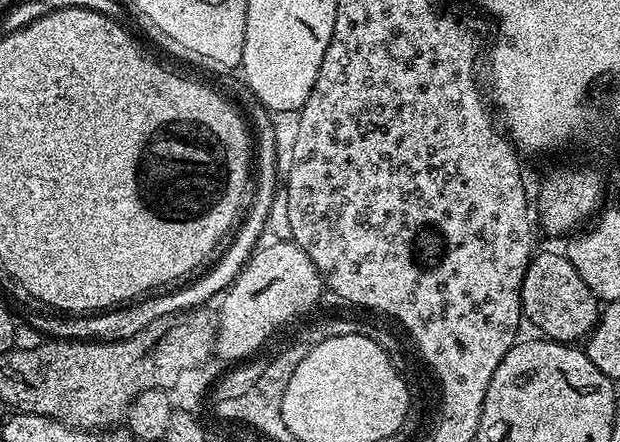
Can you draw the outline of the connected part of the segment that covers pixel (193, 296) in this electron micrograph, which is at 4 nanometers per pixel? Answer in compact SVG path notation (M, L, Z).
M268 120L254 123L254 126L258 128L259 133L253 136L253 193L250 195L249 205L246 207L245 213L242 215L241 221L234 231L234 234L236 233L235 239L233 239L231 243L229 243L230 241L226 243L226 246L228 245L227 251L225 251L223 255L220 253L218 257L202 271L202 273L195 276L200 276L200 278L192 277L190 281L183 284L188 284L188 286L180 285L178 288L175 288L180 288L180 290L175 290L172 294L163 294L167 292L159 292L154 296L140 297L138 300L132 301L126 308L112 308L102 312L91 312L86 316L60 316L55 312L35 314L29 318L31 326L35 328L37 332L51 340L70 340L73 342L120 342L122 338L131 338L137 332L149 328L149 324L153 324L153 320L161 320L170 314L180 314L182 310L198 310L211 304L207 302L213 301L215 297L216 301L220 295L233 285L237 280L239 273L243 271L245 263L251 259L251 255L259 249L261 243L264 241L263 225L266 224L267 217L270 216L271 209L275 206L275 197L277 197L278 194L280 197L281 194L279 138L275 135L275 126L273 122L274 121Z

